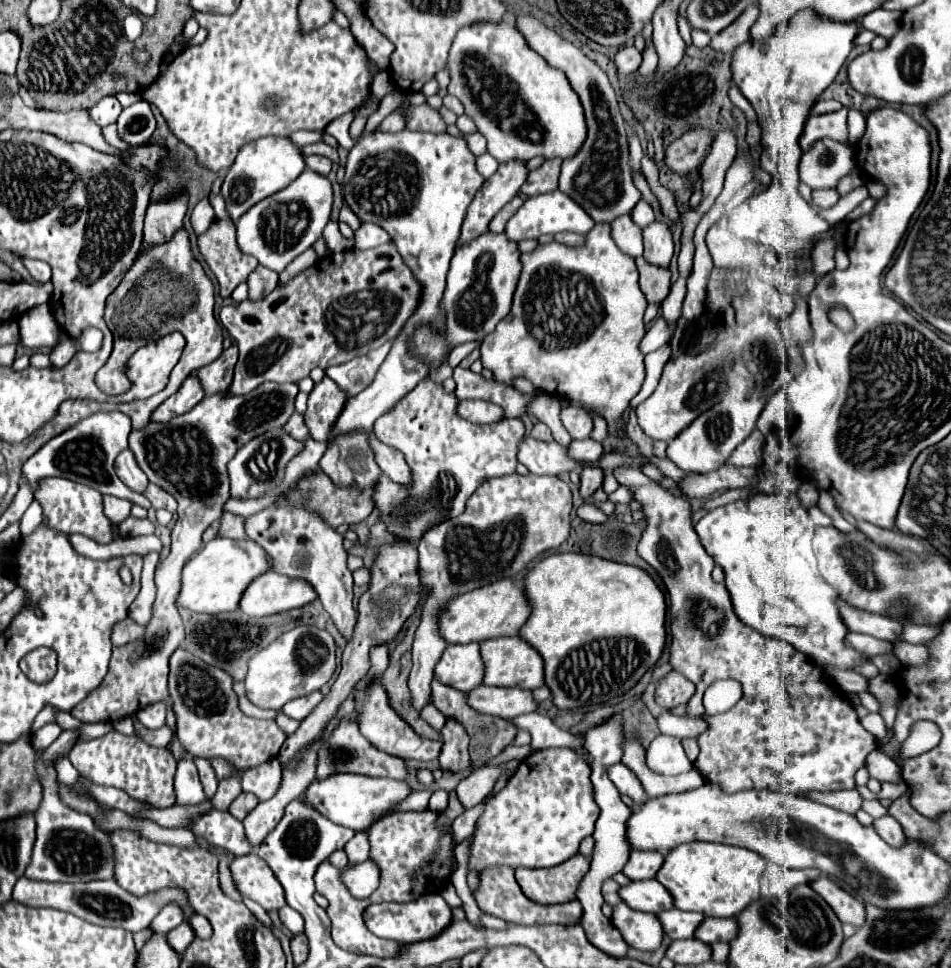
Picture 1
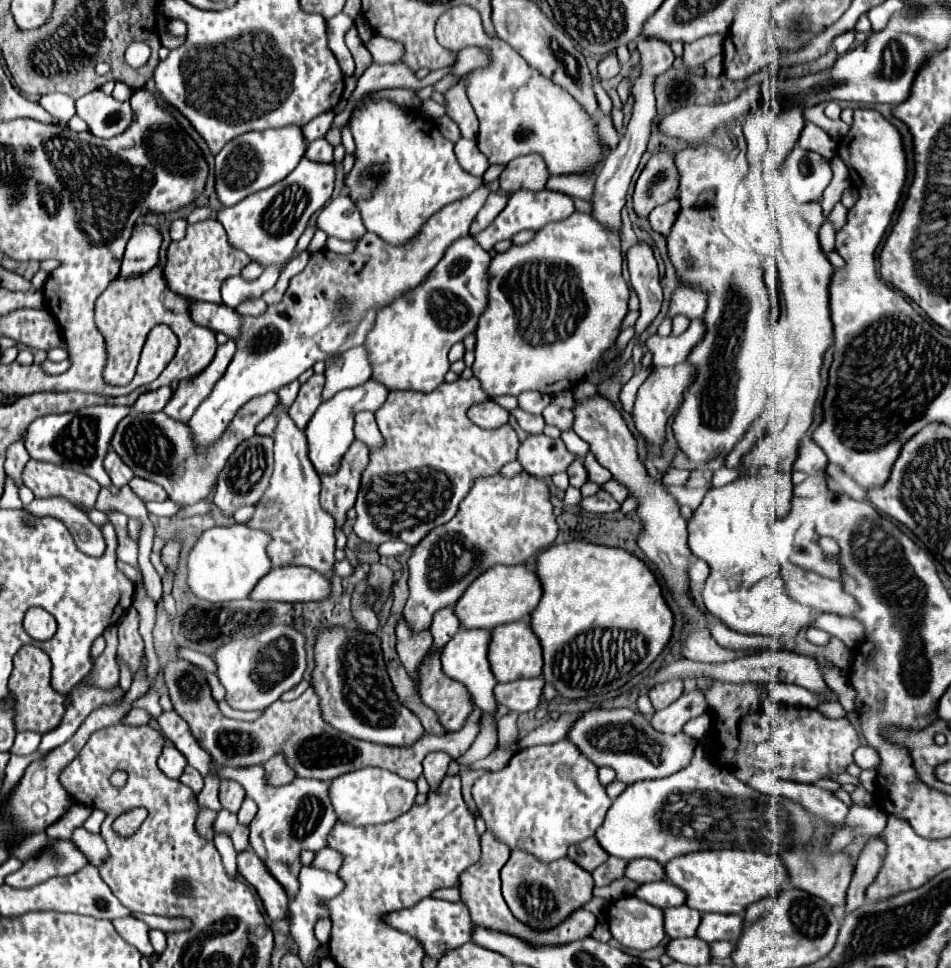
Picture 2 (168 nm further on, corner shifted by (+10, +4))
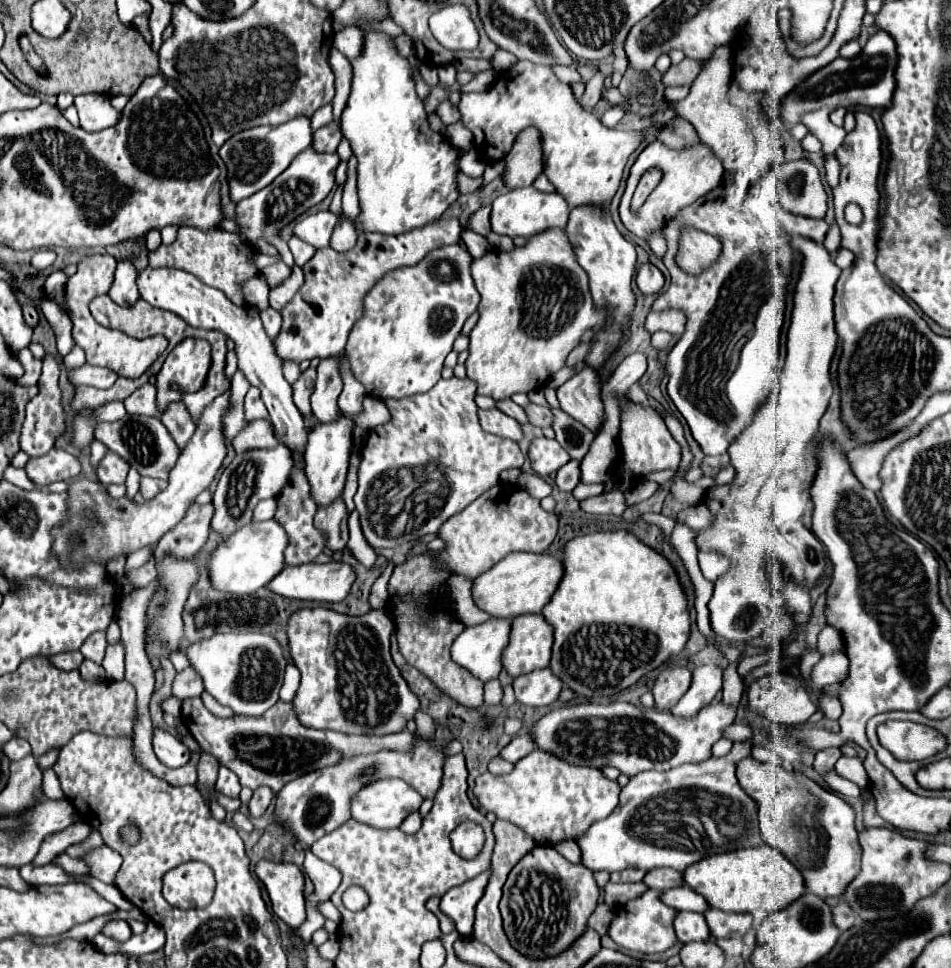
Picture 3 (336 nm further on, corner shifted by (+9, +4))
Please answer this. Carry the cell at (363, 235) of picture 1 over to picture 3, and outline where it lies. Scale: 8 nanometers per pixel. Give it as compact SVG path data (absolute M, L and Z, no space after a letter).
M322 210L316 214L310 214L302 222L294 226L294 234L300 236L302 240L310 242L316 248L326 248L330 244L334 228L342 222L348 220L346 214L334 214L330 210Z

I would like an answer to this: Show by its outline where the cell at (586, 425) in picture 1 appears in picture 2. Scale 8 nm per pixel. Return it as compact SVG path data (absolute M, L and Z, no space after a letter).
M549 404L545 410L543 410L543 418L547 424L553 424L557 426L559 430L569 430L573 426L573 412L571 410L563 410L555 404Z

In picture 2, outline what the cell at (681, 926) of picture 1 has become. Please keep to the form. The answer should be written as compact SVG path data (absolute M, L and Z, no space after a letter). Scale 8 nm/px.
M677 906L667 908L665 912L665 932L669 938L689 938L695 936L701 914L697 910L691 910L689 906Z

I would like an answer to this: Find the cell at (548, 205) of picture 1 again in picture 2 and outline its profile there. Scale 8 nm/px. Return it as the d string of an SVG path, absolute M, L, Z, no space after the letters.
M521 190L521 192L513 192L507 200L507 206L501 210L501 214L477 236L473 236L485 250L491 250L499 240L507 240L513 234L521 232L521 230L541 230L547 222L557 222L557 220L565 220L575 212L573 200L569 196L565 196L563 192L553 192L553 190L541 190L541 192L529 192L529 190Z

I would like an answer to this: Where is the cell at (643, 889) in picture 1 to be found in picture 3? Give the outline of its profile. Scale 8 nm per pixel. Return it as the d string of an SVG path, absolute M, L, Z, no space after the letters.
M678 886L678 888L670 888L664 890L660 896L662 902L666 902L668 906L676 908L676 910L690 910L690 912L704 912L708 908L706 900L696 894L692 888L688 886Z

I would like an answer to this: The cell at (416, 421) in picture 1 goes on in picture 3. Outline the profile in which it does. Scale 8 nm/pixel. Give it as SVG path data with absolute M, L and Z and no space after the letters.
M470 378L440 380L434 390L402 400L388 398L390 420L368 432L358 468L358 492L354 496L360 514L360 526L372 548L396 548L400 544L436 534L438 528L454 514L462 512L480 494L498 484L502 470L520 468L524 456L514 440L488 434L478 424L478 406L474 402L478 384Z

